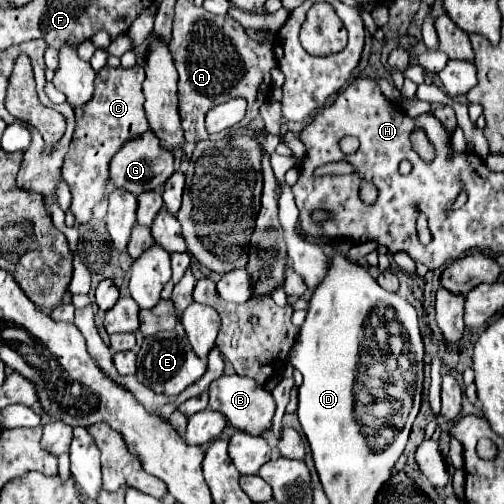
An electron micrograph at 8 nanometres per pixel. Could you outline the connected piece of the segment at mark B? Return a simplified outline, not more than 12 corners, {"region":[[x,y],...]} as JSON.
{"region":[[223,375],[209,407],[249,435],[271,427],[275,401],[253,379]]}

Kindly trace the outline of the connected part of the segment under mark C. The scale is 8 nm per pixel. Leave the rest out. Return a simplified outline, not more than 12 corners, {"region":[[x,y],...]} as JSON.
{"region":[[105,65],[63,179],[79,223],[105,199],[111,157],[149,129],[139,65]]}

